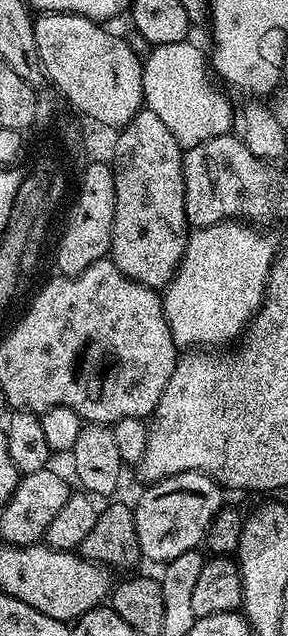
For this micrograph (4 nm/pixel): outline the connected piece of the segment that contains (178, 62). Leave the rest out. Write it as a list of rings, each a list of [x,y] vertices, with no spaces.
[[[193,41],[159,45],[143,60],[144,106],[163,120],[163,125],[175,137],[177,144],[188,149],[206,143],[220,135],[230,134],[235,127],[235,107],[228,103],[213,88],[209,80],[211,67],[207,55],[193,44]]]

